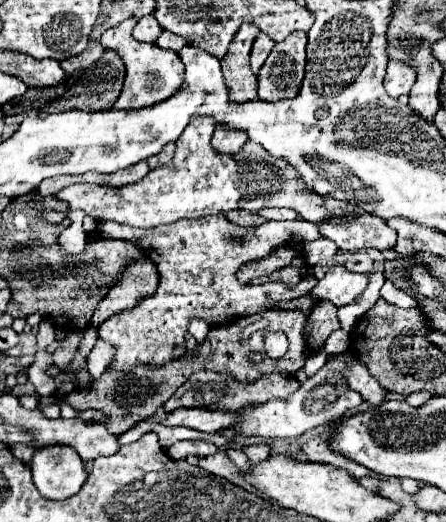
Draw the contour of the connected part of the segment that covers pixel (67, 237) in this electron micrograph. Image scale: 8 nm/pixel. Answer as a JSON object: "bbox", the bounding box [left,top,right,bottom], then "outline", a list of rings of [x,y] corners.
{"bbox":[59,210,87,255],"outline":[[[69,210],[65,215],[71,221],[71,225],[67,229],[61,231],[59,235],[59,249],[69,253],[69,255],[79,255],[85,249],[85,239],[87,235],[81,229],[81,221],[83,221],[83,213],[81,210]]]}

